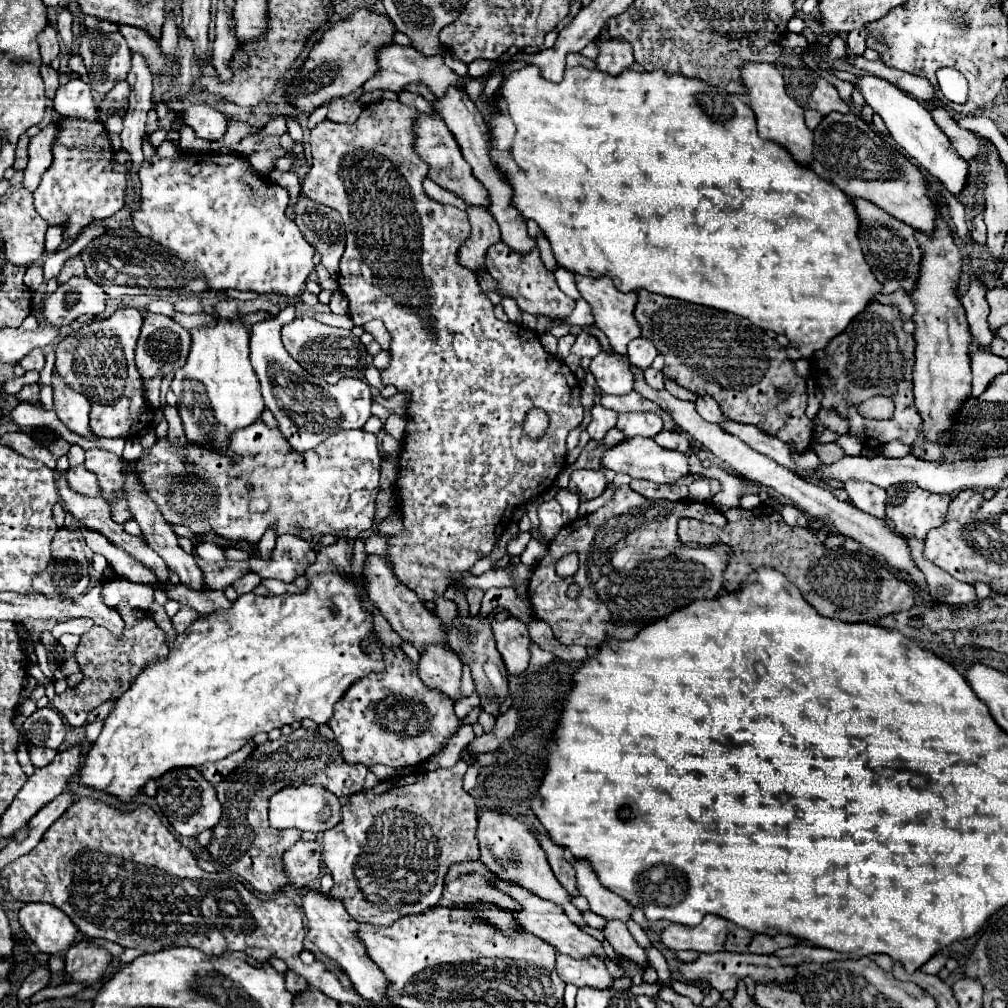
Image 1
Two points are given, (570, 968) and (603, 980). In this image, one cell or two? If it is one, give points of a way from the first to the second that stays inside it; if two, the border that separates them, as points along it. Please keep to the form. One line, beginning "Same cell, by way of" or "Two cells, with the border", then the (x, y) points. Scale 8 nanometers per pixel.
Same cell, by way of (586, 971)

